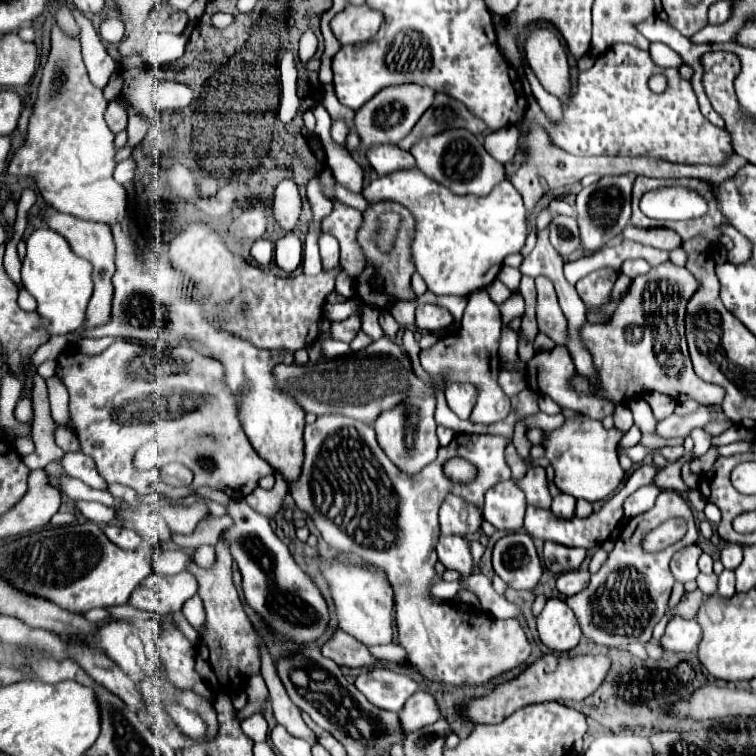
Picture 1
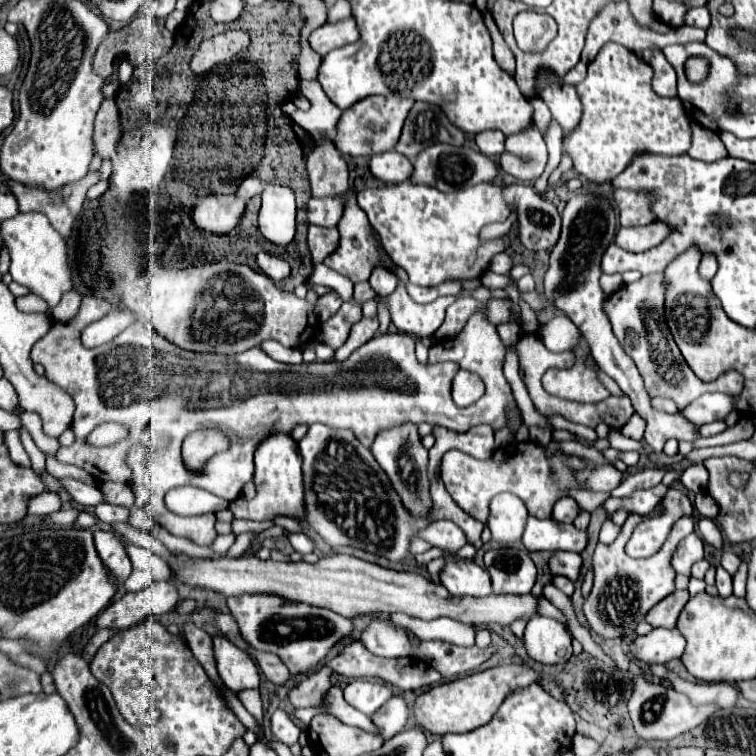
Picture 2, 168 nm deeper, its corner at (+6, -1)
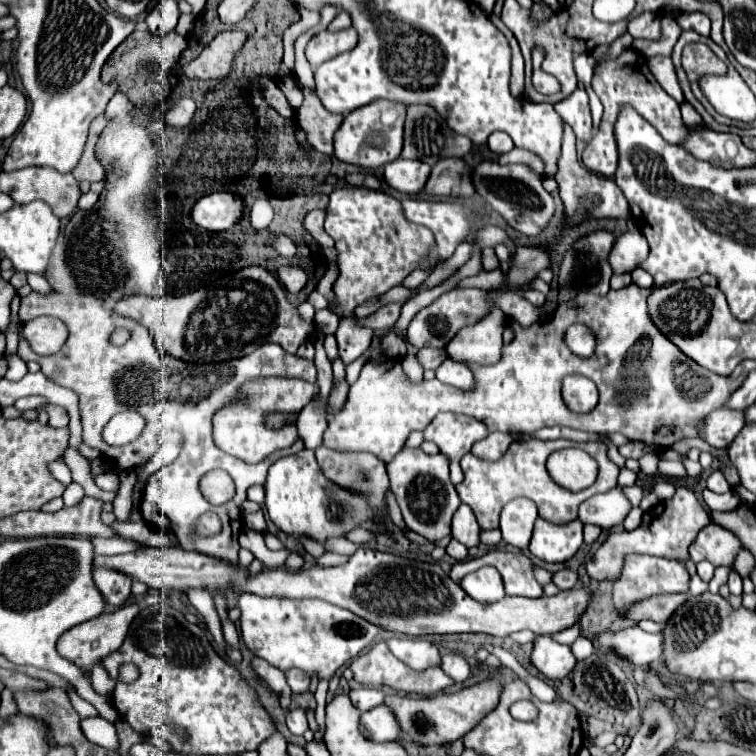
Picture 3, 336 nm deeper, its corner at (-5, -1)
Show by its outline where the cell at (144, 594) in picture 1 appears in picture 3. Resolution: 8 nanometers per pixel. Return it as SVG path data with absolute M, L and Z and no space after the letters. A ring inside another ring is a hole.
M133 603L133 605L123 605L121 609L101 613L99 617L95 617L95 619L83 623L83 625L77 625L75 629L69 629L69 631L63 633L63 637L59 639L59 645L57 645L59 655L61 655L61 657L69 657L71 663L75 663L79 669L83 669L83 671L87 673L87 677L91 677L93 665L99 663L101 659L105 659L107 655L115 653L115 651L121 647L121 643L123 643L123 639L125 639L125 635L127 635L129 625L131 625L133 617L135 617L139 611L141 611L141 607L135 605L135 603Z

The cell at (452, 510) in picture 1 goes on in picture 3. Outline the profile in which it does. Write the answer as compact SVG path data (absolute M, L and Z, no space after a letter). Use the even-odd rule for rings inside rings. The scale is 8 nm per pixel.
M451 539L451 543L447 545L447 555L451 555L455 561L463 561L467 559L467 547L461 545L457 539Z

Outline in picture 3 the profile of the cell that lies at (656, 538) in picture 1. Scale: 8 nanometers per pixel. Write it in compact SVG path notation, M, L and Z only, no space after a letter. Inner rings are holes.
M677 487L677 493L671 499L667 499L665 503L655 505L655 509L649 509L643 515L643 521L641 521L641 525L637 529L611 533L605 539L603 547L587 563L587 573L589 573L589 577L593 577L597 581L607 581L607 579L615 581L615 577L623 571L623 561L625 561L627 555L647 553L647 555L655 555L655 557L675 559L675 561L685 565L689 575L695 575L695 563L689 559L687 549L695 541L699 531L709 523L711 523L711 519L707 515L705 507L697 501L695 493L691 489L687 489L687 487Z

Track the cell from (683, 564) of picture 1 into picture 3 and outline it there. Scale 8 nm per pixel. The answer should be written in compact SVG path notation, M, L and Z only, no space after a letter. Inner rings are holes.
M709 523L707 527L701 529L701 533L697 535L697 539L693 541L693 545L689 547L689 555L695 563L707 559L711 561L715 567L723 565L723 567L733 567L735 557L739 553L739 549L743 549L745 545L741 543L741 539L715 523Z

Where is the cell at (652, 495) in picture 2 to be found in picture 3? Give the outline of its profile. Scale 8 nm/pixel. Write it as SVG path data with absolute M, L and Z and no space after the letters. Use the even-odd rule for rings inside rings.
M615 487L603 495L595 495L587 499L579 507L579 519L581 523L595 523L601 529L611 529L615 525L621 525L631 511L631 503L625 497L621 487Z

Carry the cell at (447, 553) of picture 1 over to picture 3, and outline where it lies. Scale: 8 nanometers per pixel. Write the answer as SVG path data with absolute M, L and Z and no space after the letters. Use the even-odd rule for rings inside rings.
M481 567L471 575L463 577L463 591L479 603L495 603L505 597L503 581L495 567Z

